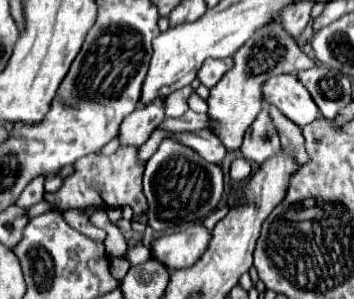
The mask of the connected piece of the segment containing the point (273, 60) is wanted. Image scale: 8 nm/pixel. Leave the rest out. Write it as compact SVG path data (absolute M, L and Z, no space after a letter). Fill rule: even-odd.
M274 20L274 24L266 24L266 28L260 28L254 32L254 36L234 54L234 68L222 76L222 80L210 90L208 102L208 114L212 118L212 132L224 142L228 152L240 150L242 136L246 128L254 122L258 112L262 110L262 82L276 74L288 74L298 72L304 68L312 68L314 60L310 60L294 42L294 38L282 28L280 20Z

